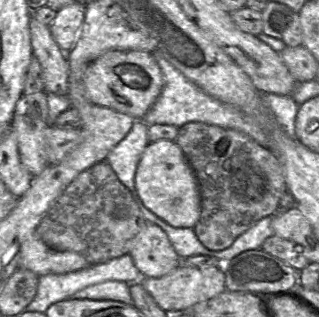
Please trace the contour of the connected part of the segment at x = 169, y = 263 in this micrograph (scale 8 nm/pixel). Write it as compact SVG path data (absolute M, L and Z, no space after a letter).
M149 222L135 237L129 255L143 278L162 277L182 264L167 235Z

